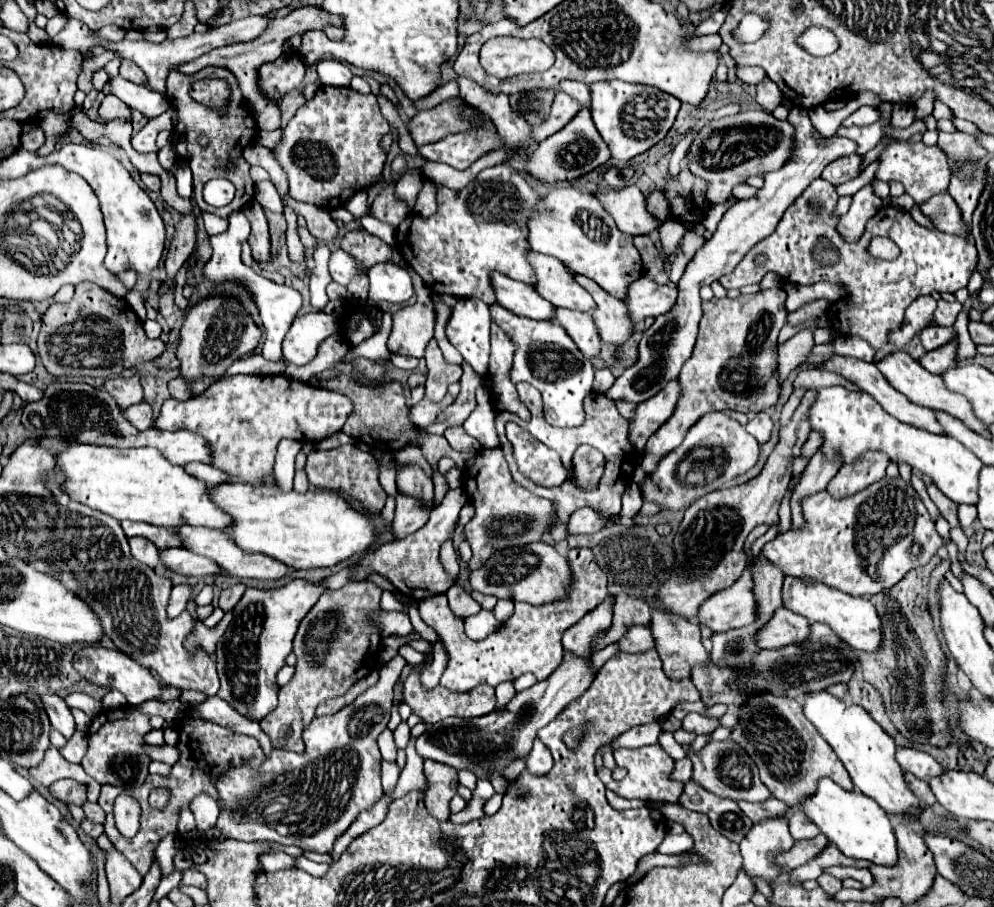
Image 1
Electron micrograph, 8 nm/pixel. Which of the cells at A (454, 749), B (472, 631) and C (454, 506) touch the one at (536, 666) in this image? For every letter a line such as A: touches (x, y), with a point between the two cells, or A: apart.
A: touches (554, 668)
B: touches (477, 639)
C: touches (432, 596)

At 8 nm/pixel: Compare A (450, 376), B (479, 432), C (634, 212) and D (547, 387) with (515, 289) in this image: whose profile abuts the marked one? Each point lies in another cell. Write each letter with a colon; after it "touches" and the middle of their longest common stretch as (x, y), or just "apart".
A: apart
B: apart
C: apart
D: touches (520, 314)

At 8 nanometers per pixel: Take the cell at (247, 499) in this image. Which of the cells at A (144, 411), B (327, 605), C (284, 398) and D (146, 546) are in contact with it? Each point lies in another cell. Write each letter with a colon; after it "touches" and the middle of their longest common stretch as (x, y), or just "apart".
A: apart
B: apart
C: touches (248, 483)
D: apart

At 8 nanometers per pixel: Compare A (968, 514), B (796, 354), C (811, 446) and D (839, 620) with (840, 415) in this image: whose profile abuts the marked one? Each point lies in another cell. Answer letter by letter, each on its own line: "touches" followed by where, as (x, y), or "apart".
A: touches (967, 503)
B: apart
C: touches (820, 437)
D: apart

